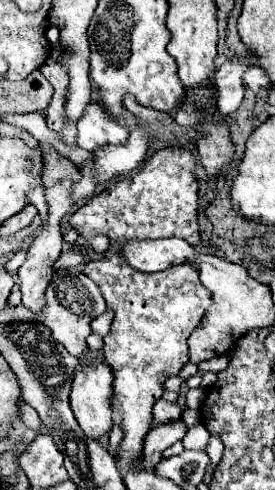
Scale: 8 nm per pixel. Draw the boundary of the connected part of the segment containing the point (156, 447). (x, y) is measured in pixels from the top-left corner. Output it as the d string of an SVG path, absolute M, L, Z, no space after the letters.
M182 419L174 421L174 423L168 423L168 425L154 427L148 433L148 439L144 439L144 465L160 463L162 451L172 447L176 441L182 441L186 431L188 431L188 427Z

